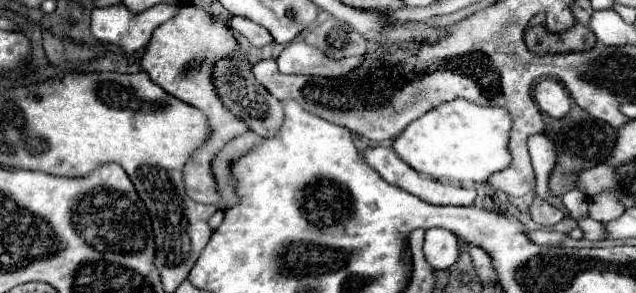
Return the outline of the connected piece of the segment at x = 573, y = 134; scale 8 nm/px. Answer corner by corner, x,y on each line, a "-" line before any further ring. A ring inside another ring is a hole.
572,105
570,113
562,119
552,119
552,117
544,115
544,123
546,123
544,135
548,135
556,145
556,167
550,175
550,191
552,191
552,195
562,197
566,191
576,187
574,185
576,173
580,169
594,167
610,155
614,141
616,141
616,129
612,125
602,123
602,121
594,119
592,115
584,113
578,105

